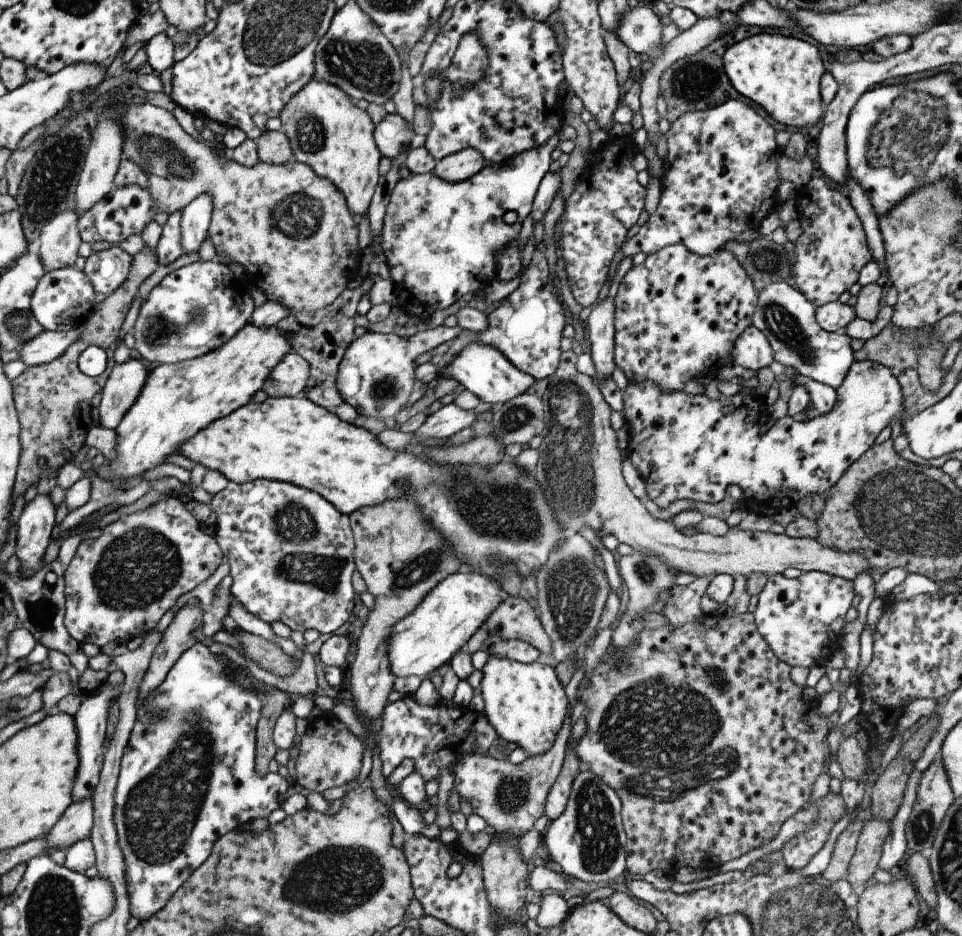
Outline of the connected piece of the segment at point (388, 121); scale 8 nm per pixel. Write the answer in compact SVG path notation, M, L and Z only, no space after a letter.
M387 113L381 122L374 125L373 140L381 156L393 160L401 150L409 147L415 136L411 122L405 122L398 114Z

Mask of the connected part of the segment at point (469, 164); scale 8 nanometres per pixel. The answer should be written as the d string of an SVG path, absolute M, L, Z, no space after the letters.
M465 148L440 158L434 164L433 174L449 183L467 180L486 165L480 152L475 148Z

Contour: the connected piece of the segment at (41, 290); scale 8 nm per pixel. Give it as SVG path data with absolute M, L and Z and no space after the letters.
M63 266L63 268L44 273L31 295L29 310L43 331L68 331L77 328L85 322L93 311L89 309L89 305L96 294L85 274L81 270L75 271L73 269L73 266Z

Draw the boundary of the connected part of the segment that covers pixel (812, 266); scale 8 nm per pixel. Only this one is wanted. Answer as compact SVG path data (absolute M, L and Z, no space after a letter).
M811 177L807 184L795 188L792 196L797 204L796 219L800 224L801 234L789 246L794 258L790 282L793 288L799 290L805 296L805 300L809 300L816 309L818 306L837 301L837 297L842 292L847 291L851 284L857 282L858 272L871 264L871 252L867 249L861 222L842 191L829 186L823 178Z

